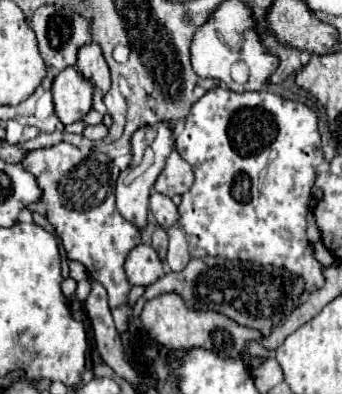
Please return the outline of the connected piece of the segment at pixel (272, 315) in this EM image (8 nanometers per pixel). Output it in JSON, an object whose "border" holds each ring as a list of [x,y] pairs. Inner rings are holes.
{"border":[[[192,258],[182,272],[168,272],[158,282],[148,286],[132,310],[128,306],[113,309],[112,316],[116,329],[120,332],[128,330],[126,326],[130,316],[138,316],[148,300],[168,292],[180,294],[190,310],[216,310],[242,326],[256,328],[262,334],[268,334],[274,326],[282,324],[282,320],[296,308],[296,300],[300,300],[304,292],[304,282],[300,278],[294,278],[290,272],[274,266],[262,266],[242,260]]]}

